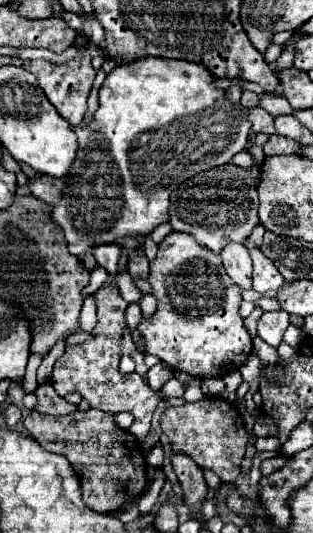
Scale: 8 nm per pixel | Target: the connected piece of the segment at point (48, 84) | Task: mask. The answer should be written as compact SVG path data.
M82 52L78 58L62 62L62 64L54 64L48 60L24 60L22 66L32 72L38 78L40 88L44 90L44 94L48 96L48 100L54 104L54 108L58 110L58 114L62 118L66 118L70 124L80 124L86 112L86 100L96 76L96 70L90 64L90 56L86 52Z

